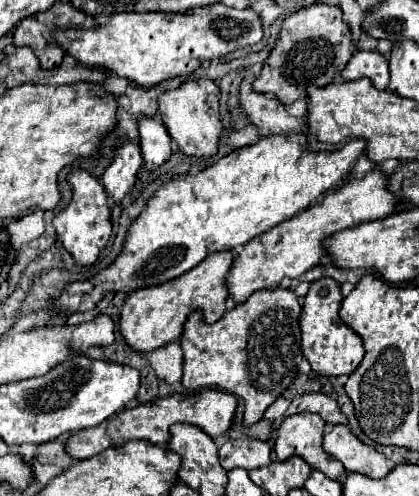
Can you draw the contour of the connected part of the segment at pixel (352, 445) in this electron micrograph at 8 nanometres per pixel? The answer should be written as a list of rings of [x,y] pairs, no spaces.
[[[336,424],[334,430],[324,436],[324,450],[338,458],[348,472],[360,472],[370,478],[384,478],[390,472],[386,456],[362,444],[346,424]]]

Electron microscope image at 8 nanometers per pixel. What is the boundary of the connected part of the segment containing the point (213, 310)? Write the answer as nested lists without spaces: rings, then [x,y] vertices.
[[[232,252],[210,254],[204,262],[196,266],[196,270],[164,282],[160,286],[136,290],[128,296],[120,312],[120,334],[124,336],[126,344],[136,352],[152,352],[176,342],[182,334],[182,326],[190,312],[202,310],[204,322],[214,324],[224,314],[224,302],[228,298],[228,288],[224,284],[224,276],[232,266]]]

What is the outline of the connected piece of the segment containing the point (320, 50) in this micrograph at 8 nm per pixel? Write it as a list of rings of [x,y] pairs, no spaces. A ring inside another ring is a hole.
[[[324,2],[310,4],[308,8],[284,18],[276,46],[266,58],[260,76],[252,82],[252,88],[256,92],[276,96],[282,104],[292,104],[300,98],[306,98],[308,86],[328,86],[334,82],[334,78],[352,58],[354,50],[356,46],[352,42],[350,28],[342,20],[342,10]]]

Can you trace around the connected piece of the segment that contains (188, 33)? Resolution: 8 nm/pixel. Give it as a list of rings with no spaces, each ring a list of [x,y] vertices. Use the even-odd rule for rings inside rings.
[[[222,4],[198,6],[186,12],[120,12],[106,24],[88,30],[58,30],[56,44],[88,68],[106,68],[140,86],[154,86],[162,80],[188,76],[204,60],[222,58],[236,48],[260,42],[262,26],[254,10],[236,10]]]

